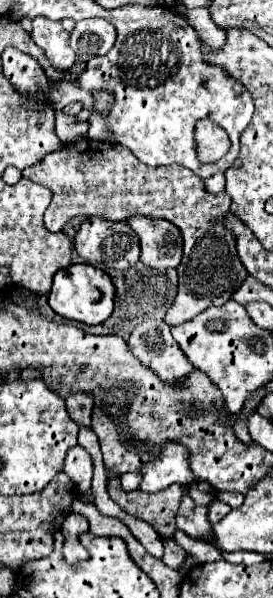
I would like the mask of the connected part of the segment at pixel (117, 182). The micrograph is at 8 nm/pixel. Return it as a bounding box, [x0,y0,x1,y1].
[22,136,248,326]

